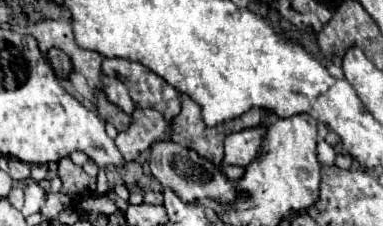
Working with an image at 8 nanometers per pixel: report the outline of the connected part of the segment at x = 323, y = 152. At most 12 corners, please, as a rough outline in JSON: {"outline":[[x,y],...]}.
{"outline":[[325,140],[317,142],[321,164],[335,162],[335,150]]}

